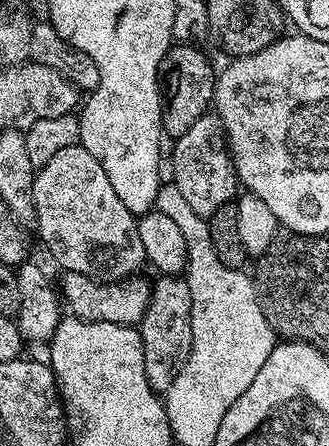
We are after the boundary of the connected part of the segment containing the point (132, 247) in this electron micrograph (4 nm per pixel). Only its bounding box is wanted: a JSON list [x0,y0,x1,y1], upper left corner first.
[34,145,146,281]

